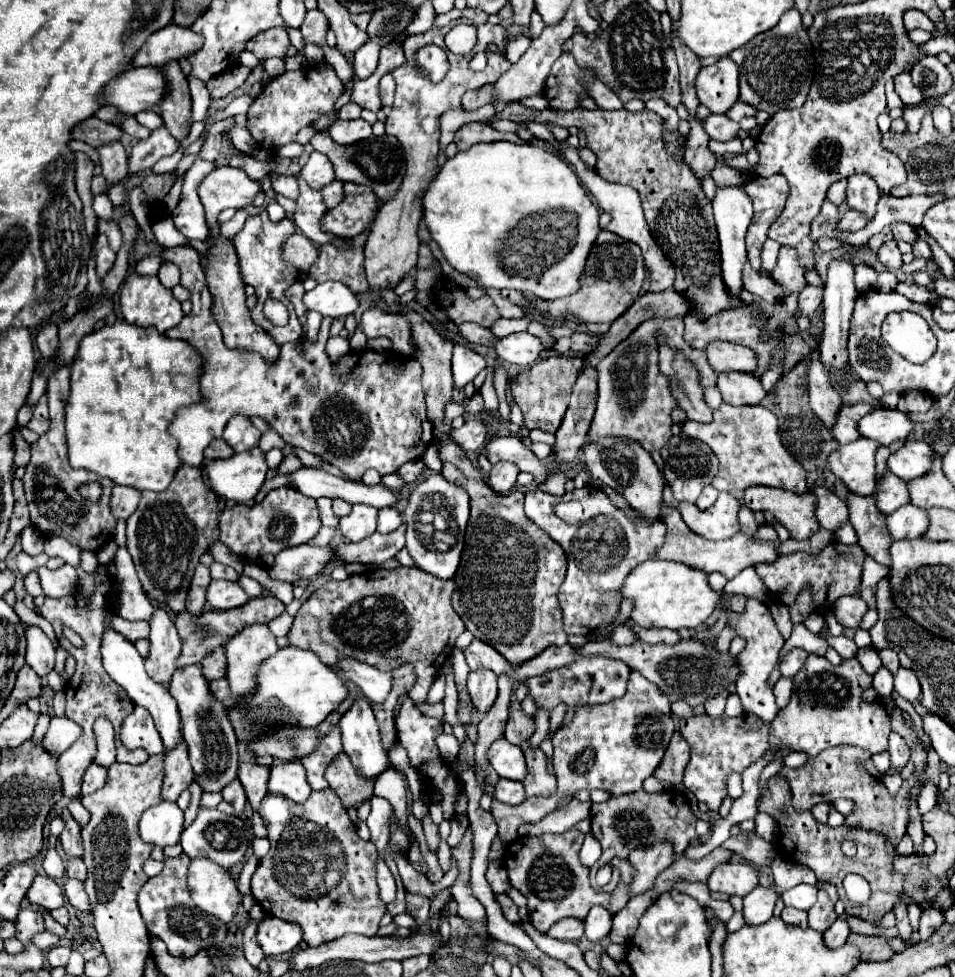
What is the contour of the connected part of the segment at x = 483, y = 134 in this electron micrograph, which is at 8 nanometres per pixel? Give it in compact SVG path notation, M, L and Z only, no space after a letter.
M472 122L472 124L464 124L458 132L456 132L456 146L458 150L466 150L466 146L472 146L476 142L496 142L496 140L510 140L510 142L522 142L516 134L504 134L494 130L490 124L486 122Z

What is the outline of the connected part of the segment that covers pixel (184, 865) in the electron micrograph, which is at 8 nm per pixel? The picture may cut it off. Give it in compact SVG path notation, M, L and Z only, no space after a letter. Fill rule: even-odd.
M180 854L176 858L164 858L164 870L158 876L150 878L138 894L140 914L148 926L148 932L164 940L170 954L174 956L190 956L196 954L196 950L200 948L216 948L226 938L226 924L218 922L216 918L192 906L186 886L188 866L190 866L190 858L186 854ZM200 914L204 914L204 924L196 924L200 920Z

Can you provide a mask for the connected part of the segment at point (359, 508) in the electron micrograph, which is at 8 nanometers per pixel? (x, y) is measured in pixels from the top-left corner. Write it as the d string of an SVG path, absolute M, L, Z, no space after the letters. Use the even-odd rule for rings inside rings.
M354 504L352 512L340 518L340 532L350 542L360 542L376 532L376 518L378 510L366 504Z

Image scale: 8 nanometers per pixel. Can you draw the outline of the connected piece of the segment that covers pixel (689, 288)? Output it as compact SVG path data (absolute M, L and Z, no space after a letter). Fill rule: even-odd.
M510 102L502 114L498 114L496 118L508 118L512 122L552 122L558 126L578 126L584 136L586 136L586 146L598 156L596 162L596 172L614 184L628 184L632 188L638 190L640 198L642 198L642 208L646 214L646 222L648 228L656 240L656 244L662 248L662 252L666 254L666 258L672 262L674 270L676 270L676 280L674 280L674 290L678 294L682 294L688 304L690 304L690 316L696 316L700 320L706 320L722 310L730 310L730 308L742 308L746 306L740 298L732 296L730 290L726 288L724 280L722 280L722 262L720 262L720 242L718 242L718 234L716 234L716 224L714 224L714 216L712 216L712 202L706 198L700 180L696 178L696 174L692 172L692 168L686 164L686 160L678 160L676 156L672 156L666 150L666 142L662 140L664 136L664 120L658 114L652 114L650 110L640 110L640 112L628 112L628 110L616 110L616 112L608 112L608 110L576 110L570 114L560 114L554 110L542 110L542 112L526 108L520 102Z

